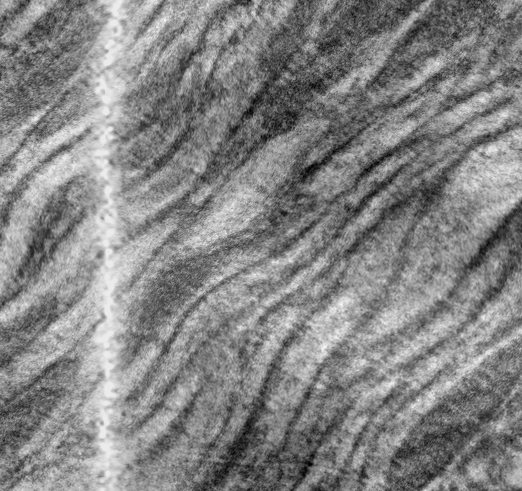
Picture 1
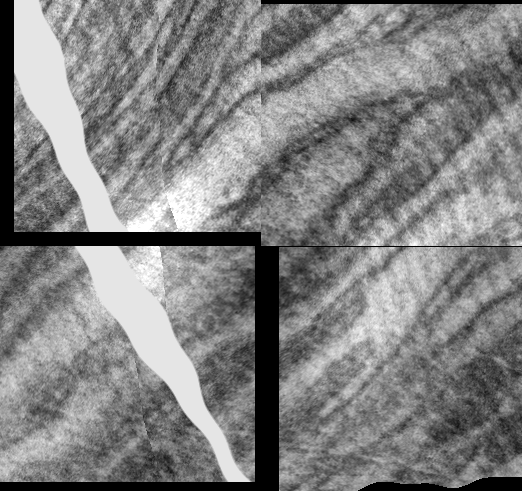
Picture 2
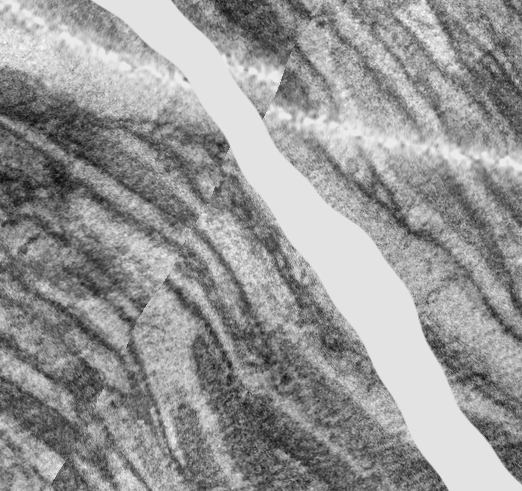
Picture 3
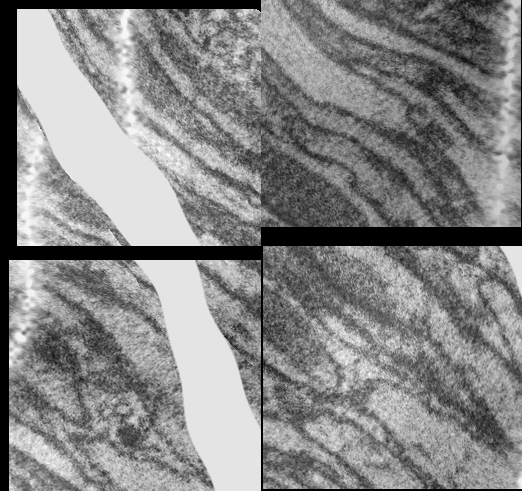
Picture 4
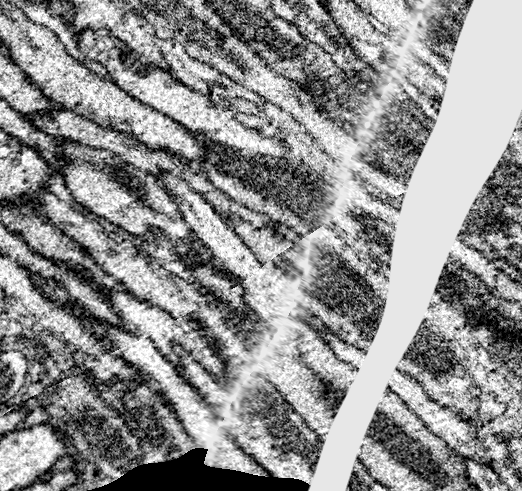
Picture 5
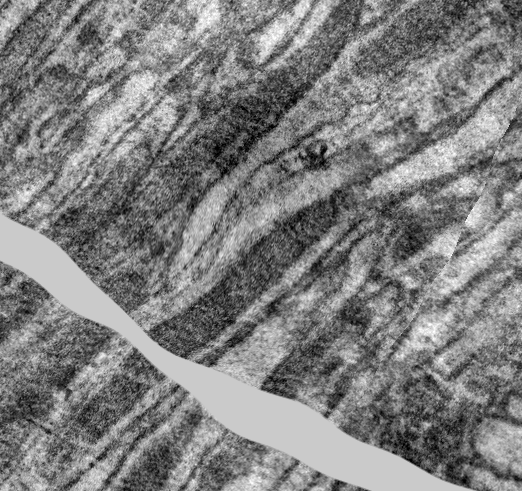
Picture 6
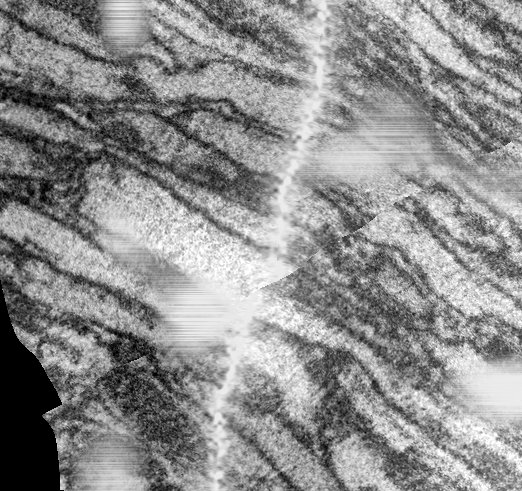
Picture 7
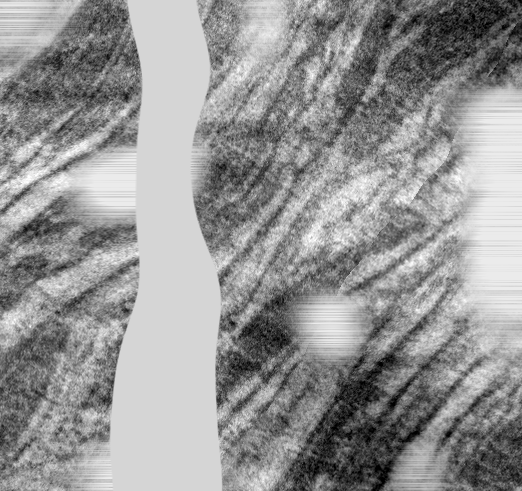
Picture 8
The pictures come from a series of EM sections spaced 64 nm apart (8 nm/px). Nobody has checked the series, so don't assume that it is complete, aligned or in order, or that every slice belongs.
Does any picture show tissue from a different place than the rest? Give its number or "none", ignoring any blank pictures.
none

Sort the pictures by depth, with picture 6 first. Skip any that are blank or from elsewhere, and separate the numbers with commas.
6, 5, 8, 1, 4, 7, 2, 3

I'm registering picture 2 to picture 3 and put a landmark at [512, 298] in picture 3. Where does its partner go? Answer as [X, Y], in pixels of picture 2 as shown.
[0, 316]

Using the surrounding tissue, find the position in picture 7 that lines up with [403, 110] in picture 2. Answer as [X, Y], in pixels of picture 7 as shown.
[182, 118]

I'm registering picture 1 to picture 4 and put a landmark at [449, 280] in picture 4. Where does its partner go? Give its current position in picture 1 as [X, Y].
[260, 21]

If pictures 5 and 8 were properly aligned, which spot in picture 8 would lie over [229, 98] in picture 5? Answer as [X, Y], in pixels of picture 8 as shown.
[375, 173]

